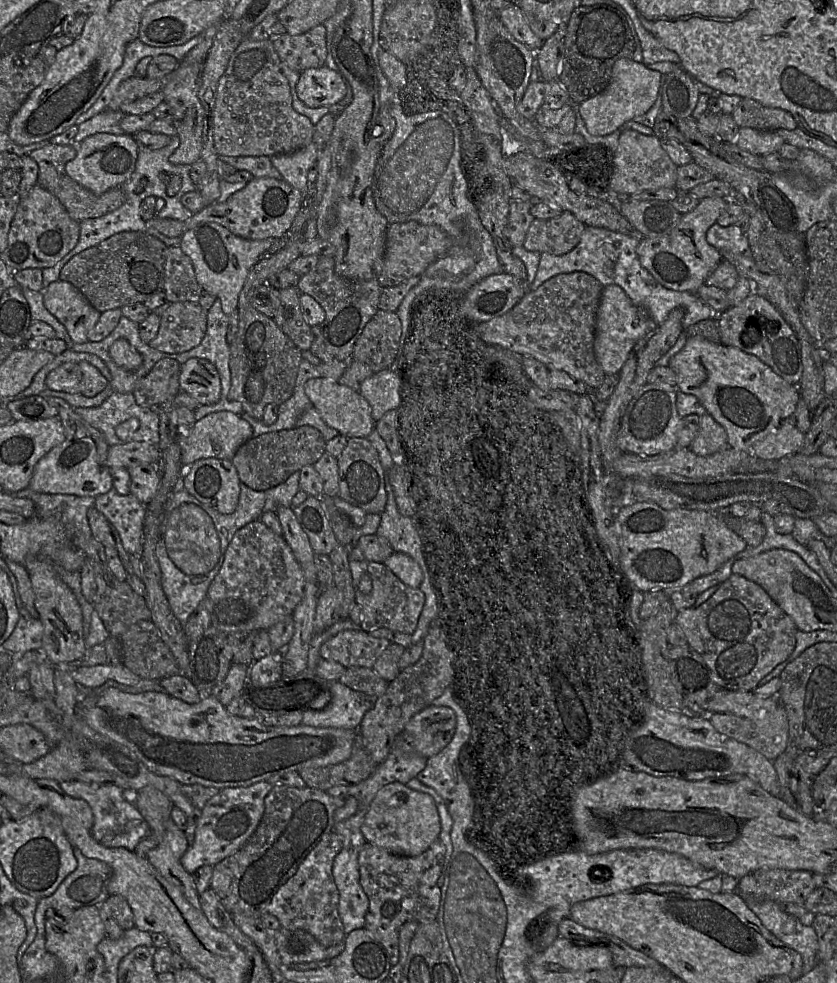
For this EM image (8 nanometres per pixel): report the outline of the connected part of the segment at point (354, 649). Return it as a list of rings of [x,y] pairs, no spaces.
[[[343,630],[322,644],[320,655],[345,668],[372,668],[389,644],[390,641],[372,637],[366,631]]]

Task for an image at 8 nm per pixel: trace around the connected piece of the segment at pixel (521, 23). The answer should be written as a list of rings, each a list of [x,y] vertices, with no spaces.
[[[511,4],[498,12],[503,25],[519,42],[537,51],[544,42],[530,28],[528,20],[518,4]]]

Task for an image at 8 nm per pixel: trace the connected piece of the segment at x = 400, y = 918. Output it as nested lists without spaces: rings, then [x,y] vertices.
[[[439,839],[416,857],[395,855],[370,843],[366,843],[359,852],[360,883],[369,899],[364,929],[368,930],[374,939],[383,945],[392,966],[396,965],[399,960],[399,930],[401,926],[408,921],[430,923],[437,920],[441,902],[441,889],[437,886],[437,880],[444,864],[445,853],[446,848]]]

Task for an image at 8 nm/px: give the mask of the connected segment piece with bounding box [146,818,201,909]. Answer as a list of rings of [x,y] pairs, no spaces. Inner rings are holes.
[[[170,818],[166,823],[162,841],[147,853],[146,858],[161,876],[180,888],[191,905],[201,909],[192,875],[181,864],[181,857],[188,848],[184,830],[181,830]]]

